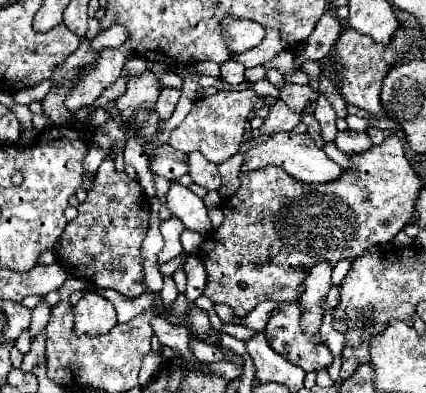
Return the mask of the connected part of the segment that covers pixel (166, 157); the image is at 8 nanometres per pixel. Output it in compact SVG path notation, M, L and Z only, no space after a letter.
M167 143L153 147L149 153L149 169L153 175L165 177L169 181L187 173L187 155L171 149Z

